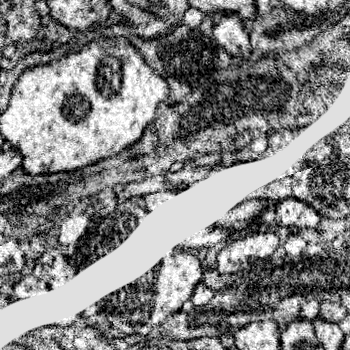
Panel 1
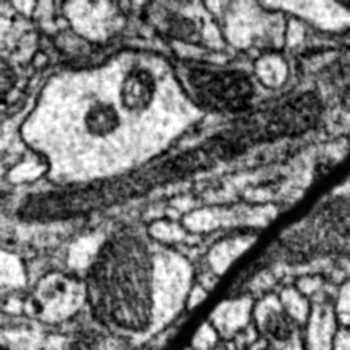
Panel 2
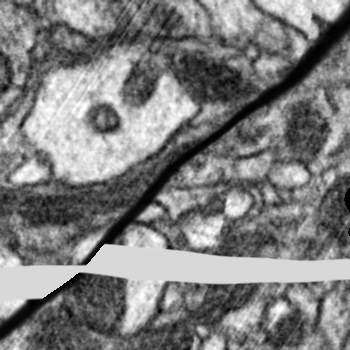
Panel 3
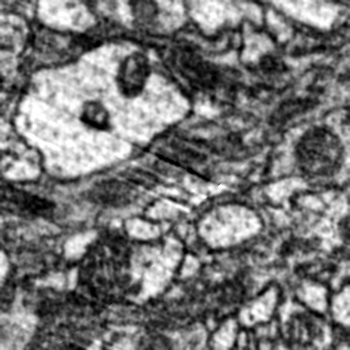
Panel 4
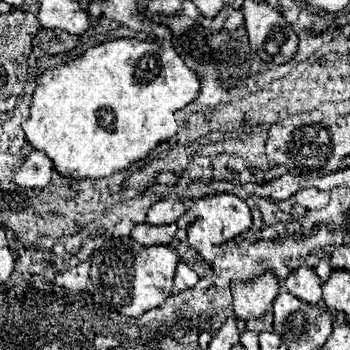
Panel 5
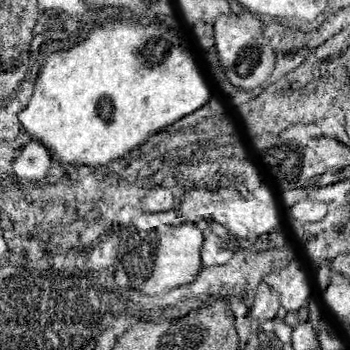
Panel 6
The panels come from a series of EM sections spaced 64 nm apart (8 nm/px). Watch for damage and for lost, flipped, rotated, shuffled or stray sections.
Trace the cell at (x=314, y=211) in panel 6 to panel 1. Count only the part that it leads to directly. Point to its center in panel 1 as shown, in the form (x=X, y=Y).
(x=290, y=212)

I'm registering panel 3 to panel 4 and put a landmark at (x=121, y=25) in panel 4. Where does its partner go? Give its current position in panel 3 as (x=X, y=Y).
(x=132, y=26)

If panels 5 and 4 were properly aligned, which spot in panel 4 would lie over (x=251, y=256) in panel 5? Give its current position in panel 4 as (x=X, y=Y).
(x=259, y=259)

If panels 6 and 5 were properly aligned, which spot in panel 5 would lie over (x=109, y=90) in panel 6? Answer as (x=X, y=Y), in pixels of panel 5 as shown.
(x=109, y=102)

